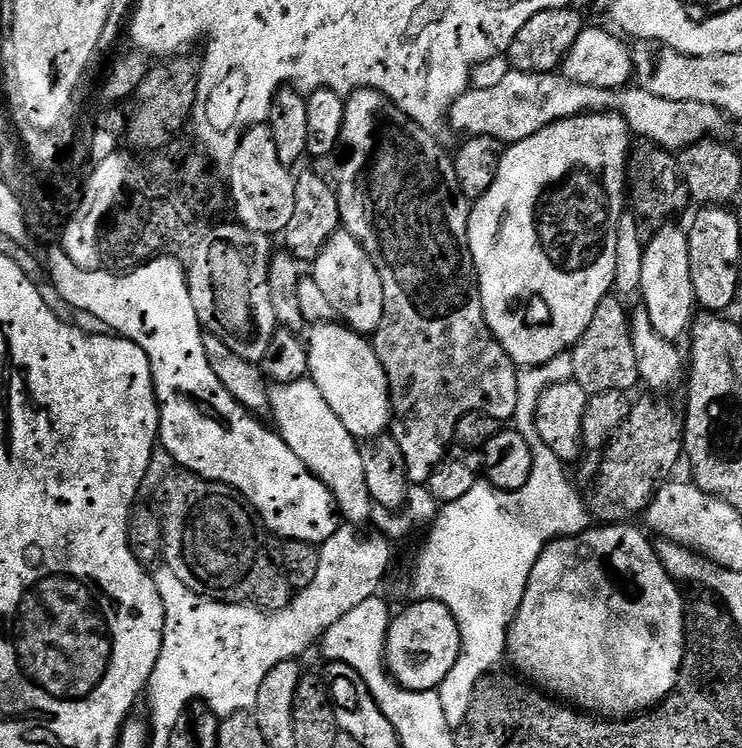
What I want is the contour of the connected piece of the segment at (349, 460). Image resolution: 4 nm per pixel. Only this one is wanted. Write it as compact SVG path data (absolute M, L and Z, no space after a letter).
M311 378L290 384L277 384L271 389L270 416L276 419L280 436L302 458L311 472L332 491L339 515L349 525L364 526L372 516L374 501L370 486L366 486L366 469L362 466L361 445L356 437L342 426L342 418L330 410L330 402L322 398L322 390Z

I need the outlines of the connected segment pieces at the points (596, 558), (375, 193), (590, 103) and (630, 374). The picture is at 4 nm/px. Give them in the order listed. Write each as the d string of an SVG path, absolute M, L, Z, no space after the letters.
M628 522L592 526L576 536L562 536L558 540L551 540L542 550L538 562L534 562L534 570L530 570L526 594L522 594L520 609L508 631L507 659L512 659L513 666L517 668L513 669L525 681L567 702L571 707L597 718L631 718L655 708L657 704L663 704L664 699L675 690L680 677L680 667L684 664L685 597L680 597L680 592L676 589L679 588L677 581L673 580L671 574L662 566L660 553L654 544L651 544L653 541L643 531L640 533L632 527L636 526Z
M358 88L345 99L346 118L342 122L340 148L344 152L344 165L340 168L340 181L335 181L336 197L340 203L340 222L343 231L350 233L360 245L370 254L382 278L384 291L384 313L378 330L371 337L370 343L378 354L378 362L382 362L382 370L386 370L388 379L388 393L392 396L392 423L390 435L398 442L398 450L402 450L402 458L406 464L406 474L409 485L427 485L430 474L442 462L442 458L453 447L456 438L456 423L462 414L471 412L485 412L501 422L511 421L518 406L518 366L506 354L506 350L494 338L490 326L482 310L480 297L480 283L474 266L474 258L470 254L468 241L468 213L470 201L466 194L462 194L462 186L458 186L456 165L450 152L439 143L437 137L431 136L422 126L418 126L407 114L390 98L386 98L373 88Z
M509 70L506 78L498 82L498 86L490 86L490 90L472 88L463 92L452 104L448 111L447 123L452 124L458 131L464 132L465 137L489 136L495 140L503 140L505 145L517 144L520 140L538 134L546 126L556 124L560 120L568 120L571 116L583 116L594 112L615 113L628 124L629 133L636 132L645 141L669 150L683 150L700 140L723 137L725 113L713 106L702 102L670 102L670 98L658 98L639 86L615 88L599 88L598 86L582 86L578 82L566 79L563 74L556 72L517 72Z
M610 294L598 302L598 310L594 310L594 318L590 318L590 326L576 347L571 349L574 358L574 374L572 379L582 390L589 394L597 392L627 392L638 384L636 359L634 358L634 342L629 313L624 312L625 301L621 297Z

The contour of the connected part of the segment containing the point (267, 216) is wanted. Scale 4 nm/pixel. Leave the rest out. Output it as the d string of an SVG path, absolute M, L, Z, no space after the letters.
M266 126L249 128L236 147L236 153L227 169L226 184L230 189L230 204L236 207L235 219L252 232L269 238L283 234L294 215L294 186L296 181L289 165L278 158L271 130Z

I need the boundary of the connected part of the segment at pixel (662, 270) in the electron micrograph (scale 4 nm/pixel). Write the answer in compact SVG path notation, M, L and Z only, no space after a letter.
M665 226L647 241L642 258L642 286L640 296L642 306L650 314L650 322L654 322L654 330L662 334L662 338L673 342L689 331L694 319L694 297L692 295L692 279L690 278L690 254L685 229Z

